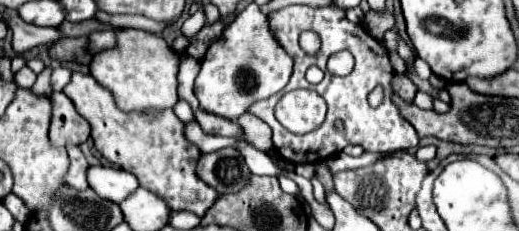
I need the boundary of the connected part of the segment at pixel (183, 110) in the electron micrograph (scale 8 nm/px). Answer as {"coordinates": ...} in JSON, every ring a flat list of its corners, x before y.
{"coordinates":[[179,99,177,101,177,107,173,107,173,111,179,115,179,119,181,121,185,121,185,123,191,123,195,117,193,117,193,111,191,111,191,107,189,107,189,103,185,103,183,99]]}

